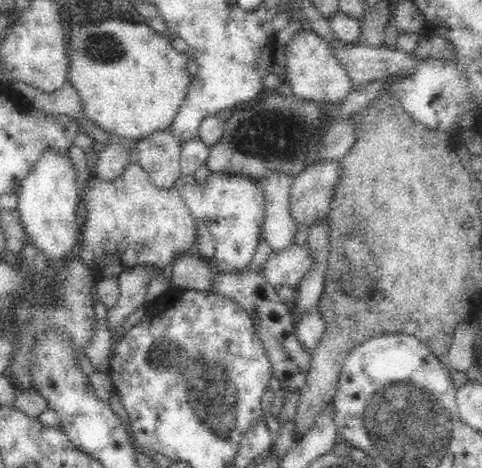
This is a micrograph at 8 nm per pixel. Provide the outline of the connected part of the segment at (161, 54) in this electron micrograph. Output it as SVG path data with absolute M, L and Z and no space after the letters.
M127 18L73 24L67 34L69 38L65 38L65 52L69 66L65 80L79 94L81 110L87 120L103 126L119 140L139 140L157 128L167 128L167 124L177 114L191 80L191 72L185 70L185 66L189 66L185 48L181 48L175 40L163 38L151 24L135 24Z

